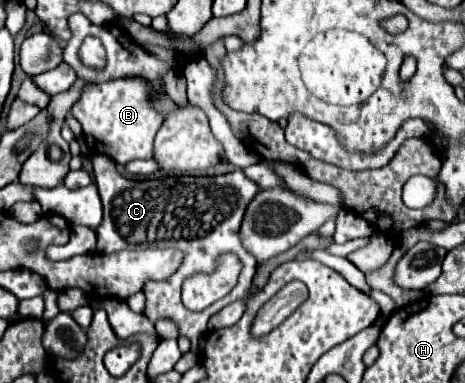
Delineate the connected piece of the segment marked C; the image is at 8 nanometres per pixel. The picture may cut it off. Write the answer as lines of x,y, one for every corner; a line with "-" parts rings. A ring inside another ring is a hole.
92,155
94,179
104,205
104,219
96,229
98,235
98,253
118,253
118,251
138,251
138,249
178,249
184,253
182,267
170,279
164,281
148,281
144,285
146,295
146,311
144,315
156,323
158,317
170,317
178,323
180,335
186,335
192,341
192,351
200,353
204,349
204,333
208,319
218,313
228,303
242,299
252,283
256,273
256,259
250,255
240,241
240,225
246,207
262,191
260,185
250,181
244,171
236,169
226,175
216,177
162,177
162,179
126,179
118,173
114,159
108,155
-
232,251
242,261
242,273
238,285
232,289
232,299
222,299
206,307
204,311
188,311
180,299
180,285
188,275
198,271
212,271
212,265
220,253

